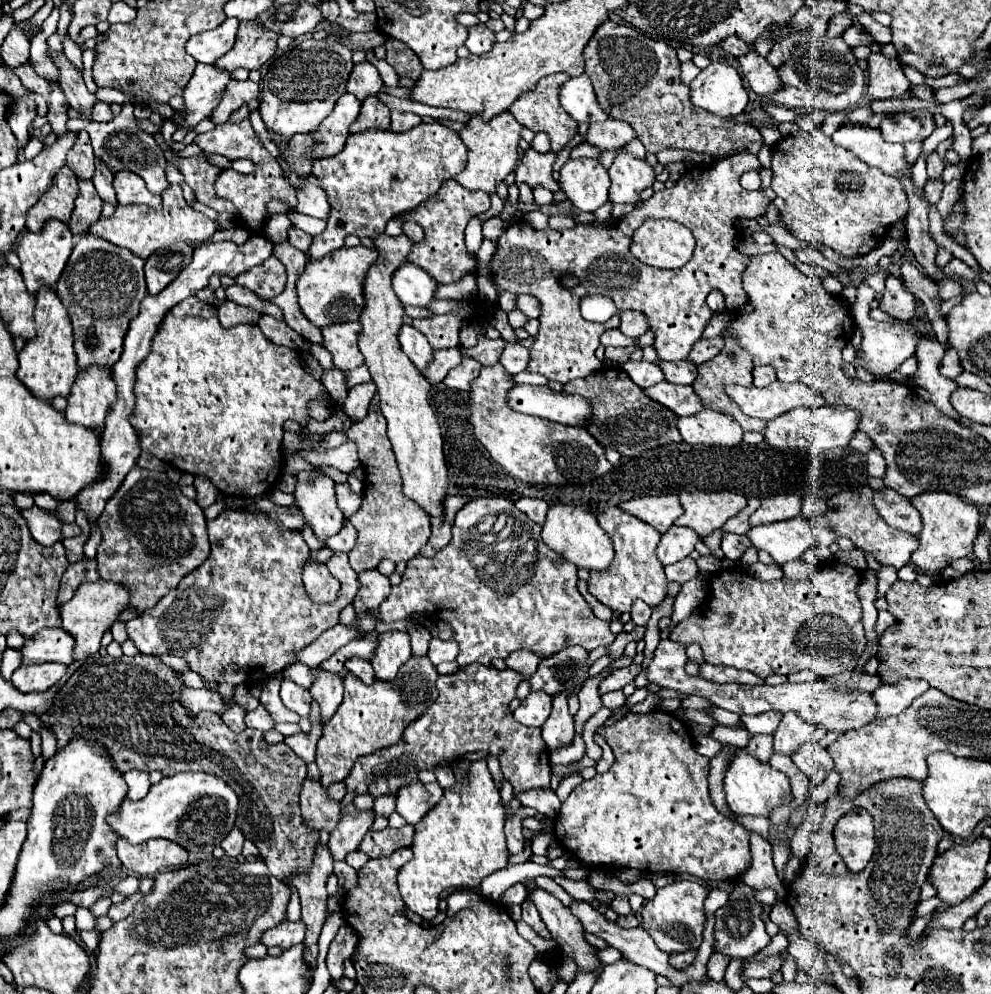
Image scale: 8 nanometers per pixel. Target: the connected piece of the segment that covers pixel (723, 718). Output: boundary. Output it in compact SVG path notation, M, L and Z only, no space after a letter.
M713 706L709 712L707 712L715 722L719 722L719 724L723 724L723 726L731 726L731 728L737 728L735 724L737 722L741 722L741 718L739 718L739 714L733 714L733 712L727 712L727 710L723 710L723 708L717 708L717 706Z

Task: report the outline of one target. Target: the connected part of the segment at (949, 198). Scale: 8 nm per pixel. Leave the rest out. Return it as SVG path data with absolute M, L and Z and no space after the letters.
M953 180L953 182L945 184L941 200L937 202L937 210L941 212L943 218L947 218L947 214L951 214L951 208L959 200L959 194L961 194L961 180Z

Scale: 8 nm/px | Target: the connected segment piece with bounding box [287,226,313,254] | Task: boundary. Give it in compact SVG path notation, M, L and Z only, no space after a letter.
M295 226L289 230L289 238L287 238L287 242L289 242L291 246L295 246L297 250L305 252L305 254L307 254L307 248L311 246L311 240L313 240L313 236L305 234L303 230L295 230Z

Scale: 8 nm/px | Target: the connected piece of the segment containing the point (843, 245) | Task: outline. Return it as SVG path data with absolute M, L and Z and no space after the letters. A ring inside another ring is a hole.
M801 130L797 136L777 142L773 146L771 170L773 170L771 188L777 196L785 200L785 210L781 212L781 218L789 232L807 244L823 244L843 256L863 256L885 240L889 226L907 218L909 204L901 182L897 178L889 178L879 168L863 164L853 152L833 146L831 138L827 138L821 130L815 132Z

